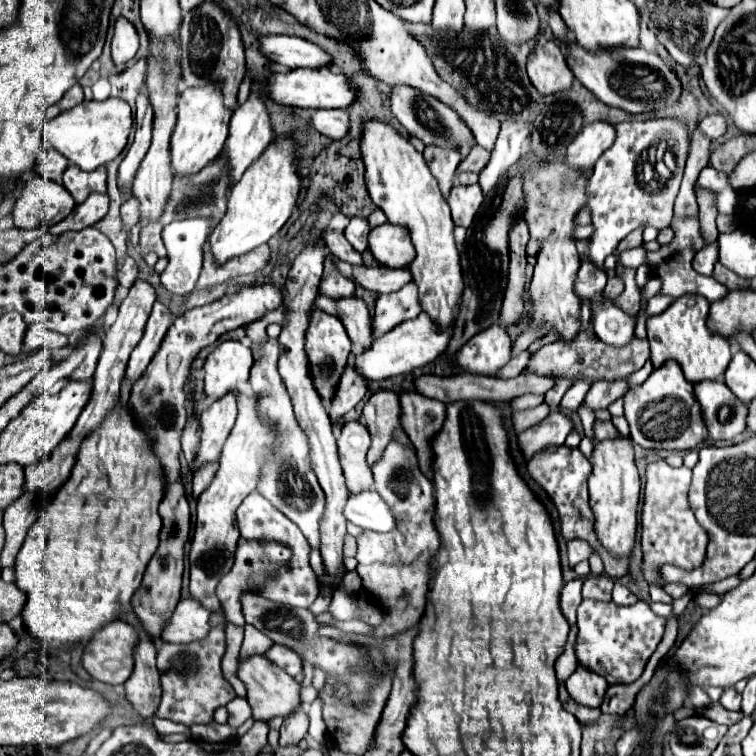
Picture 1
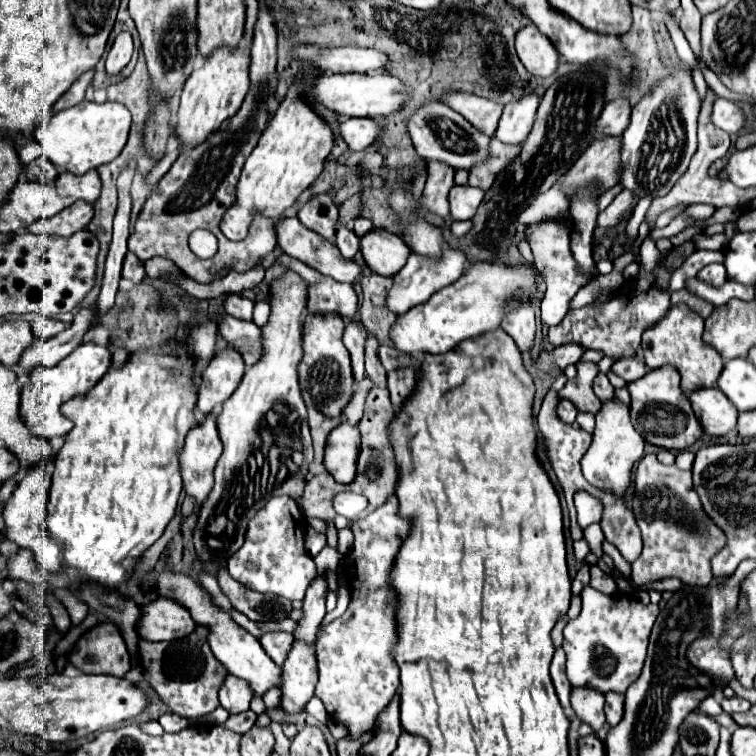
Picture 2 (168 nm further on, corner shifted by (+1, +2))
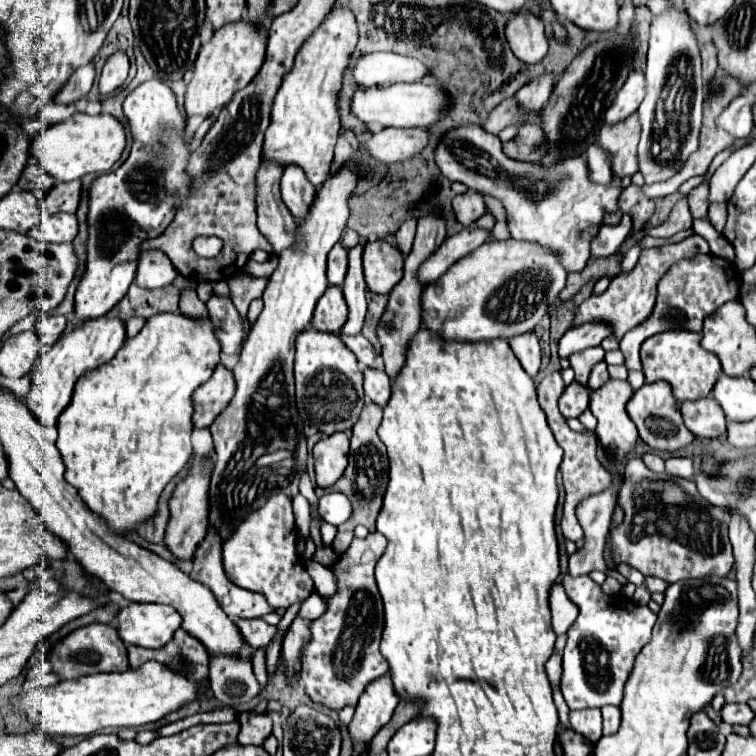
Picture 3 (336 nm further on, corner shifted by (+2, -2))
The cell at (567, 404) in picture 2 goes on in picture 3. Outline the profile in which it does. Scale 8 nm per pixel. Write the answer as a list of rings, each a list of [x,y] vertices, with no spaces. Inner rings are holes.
[[[572,382],[560,396],[560,412],[564,418],[578,418],[588,408],[588,402],[590,390],[578,382]]]

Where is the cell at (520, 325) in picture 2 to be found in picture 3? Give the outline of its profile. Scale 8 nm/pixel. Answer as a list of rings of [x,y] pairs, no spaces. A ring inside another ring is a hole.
[[[526,332],[526,334],[518,334],[514,338],[508,340],[510,348],[514,350],[516,358],[520,360],[522,368],[536,378],[538,376],[538,368],[540,368],[540,344],[534,332]]]

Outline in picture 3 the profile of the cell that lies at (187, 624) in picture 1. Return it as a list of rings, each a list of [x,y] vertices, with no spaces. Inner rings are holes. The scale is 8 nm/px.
[[[130,602],[118,612],[118,634],[124,644],[160,648],[180,628],[182,618],[172,606]]]

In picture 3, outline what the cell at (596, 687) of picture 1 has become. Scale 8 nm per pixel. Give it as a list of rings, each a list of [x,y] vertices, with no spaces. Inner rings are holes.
[[[572,710],[570,724],[576,732],[580,732],[586,740],[596,744],[602,736],[602,714],[600,710]]]

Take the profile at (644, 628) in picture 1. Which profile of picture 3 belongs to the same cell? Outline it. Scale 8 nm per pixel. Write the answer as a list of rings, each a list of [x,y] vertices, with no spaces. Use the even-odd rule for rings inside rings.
[[[566,576],[564,588],[568,598],[578,606],[580,614],[568,630],[564,648],[562,694],[570,710],[602,708],[606,704],[620,706],[624,684],[634,668],[634,660],[650,638],[656,614],[626,596],[606,596],[590,576]]]

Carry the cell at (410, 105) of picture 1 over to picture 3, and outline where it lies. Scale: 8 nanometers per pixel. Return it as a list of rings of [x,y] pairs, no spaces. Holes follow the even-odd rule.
[[[458,126],[448,130],[440,138],[434,158],[440,172],[452,182],[462,182],[480,194],[492,194],[502,200],[512,238],[534,242],[550,250],[566,272],[582,272],[586,268],[590,240],[598,234],[604,214],[618,210],[618,196],[622,192],[620,178],[614,176],[608,186],[590,182],[588,166],[582,158],[566,158],[552,168],[514,162],[502,154],[502,142],[480,126]],[[540,182],[548,184],[546,192],[536,190]]]

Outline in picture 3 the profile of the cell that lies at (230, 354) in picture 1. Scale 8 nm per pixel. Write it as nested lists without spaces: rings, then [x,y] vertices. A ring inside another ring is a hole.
[[[222,364],[216,366],[212,378],[194,392],[194,426],[204,428],[226,408],[234,396],[234,374]]]

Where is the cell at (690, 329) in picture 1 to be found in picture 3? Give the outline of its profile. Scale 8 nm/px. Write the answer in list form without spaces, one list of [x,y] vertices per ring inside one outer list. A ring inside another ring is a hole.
[[[668,330],[650,336],[650,340],[644,340],[640,348],[640,356],[642,356],[646,382],[658,382],[658,380],[670,382],[674,398],[678,402],[706,398],[712,392],[712,386],[716,384],[722,368],[714,354],[700,348],[700,338],[702,338],[700,332]]]

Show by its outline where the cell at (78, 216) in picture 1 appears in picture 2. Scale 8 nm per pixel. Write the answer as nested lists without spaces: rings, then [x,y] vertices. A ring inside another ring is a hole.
[[[75,202],[73,206],[61,210],[59,214],[35,222],[29,230],[35,234],[47,234],[47,236],[53,234],[53,236],[67,238],[67,236],[87,228],[91,218],[93,218],[93,206],[87,202]]]

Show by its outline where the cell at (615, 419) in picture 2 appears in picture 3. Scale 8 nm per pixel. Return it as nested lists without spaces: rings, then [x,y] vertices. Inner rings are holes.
[[[608,380],[602,388],[592,392],[590,396],[590,410],[598,418],[598,426],[596,426],[598,440],[608,450],[608,454],[616,460],[628,458],[634,452],[634,446],[638,442],[638,430],[626,412],[626,402],[630,400],[632,394],[634,390],[626,380]]]

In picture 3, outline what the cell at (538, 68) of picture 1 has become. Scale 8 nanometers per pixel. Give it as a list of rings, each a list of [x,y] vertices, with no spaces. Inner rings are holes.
[[[532,12],[510,16],[506,24],[506,40],[514,56],[526,64],[542,62],[548,52],[548,38],[546,38],[544,22]]]

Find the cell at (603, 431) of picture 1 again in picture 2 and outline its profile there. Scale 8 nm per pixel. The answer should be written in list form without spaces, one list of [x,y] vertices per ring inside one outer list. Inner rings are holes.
[[[579,360],[575,364],[575,368],[577,368],[575,380],[569,380],[565,384],[565,388],[559,390],[559,396],[561,398],[571,398],[571,402],[575,402],[575,406],[581,412],[597,414],[599,406],[601,406],[601,400],[595,396],[591,384],[593,384],[593,378],[599,374],[599,368],[597,368],[595,362],[583,362],[583,360]]]

